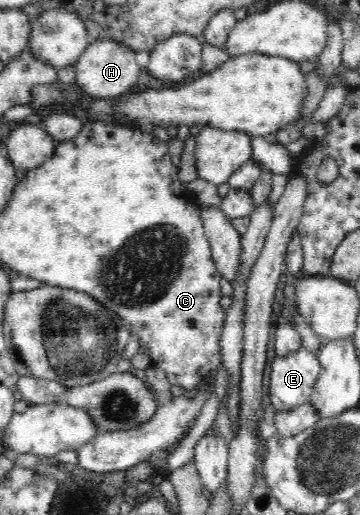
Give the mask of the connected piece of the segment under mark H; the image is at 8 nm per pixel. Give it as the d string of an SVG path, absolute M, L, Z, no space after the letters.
M93 39L89 47L81 54L78 62L74 65L76 72L75 84L81 91L97 97L108 99L109 97L121 98L129 92L129 88L137 82L141 67L135 59L136 52L123 44L111 39Z

